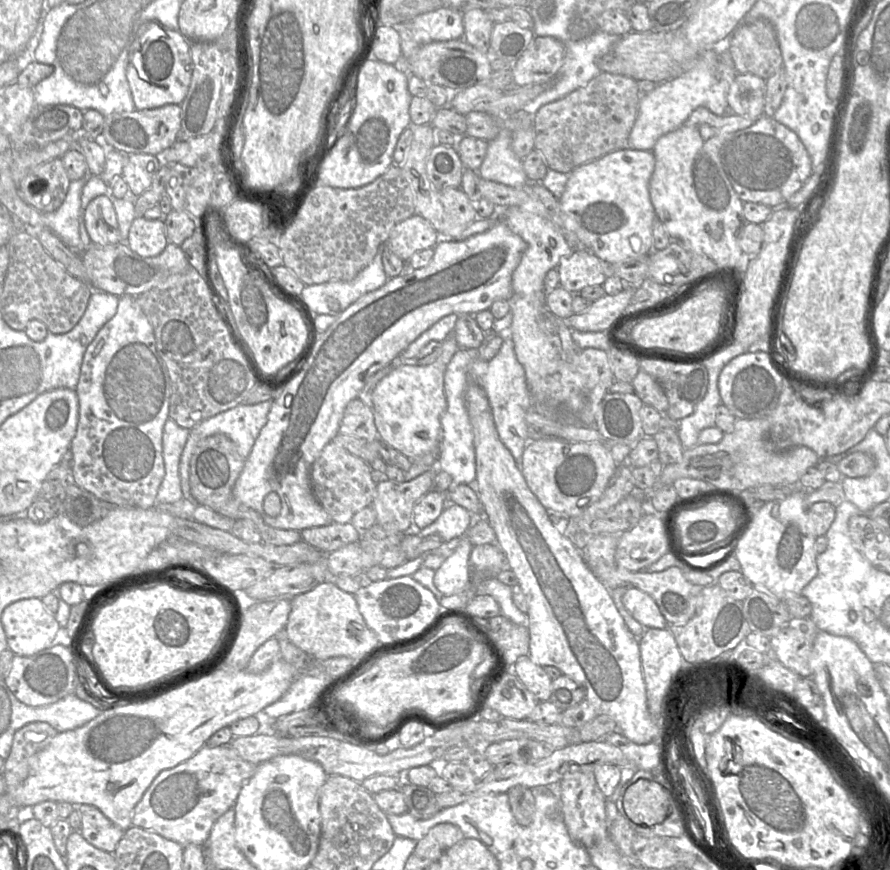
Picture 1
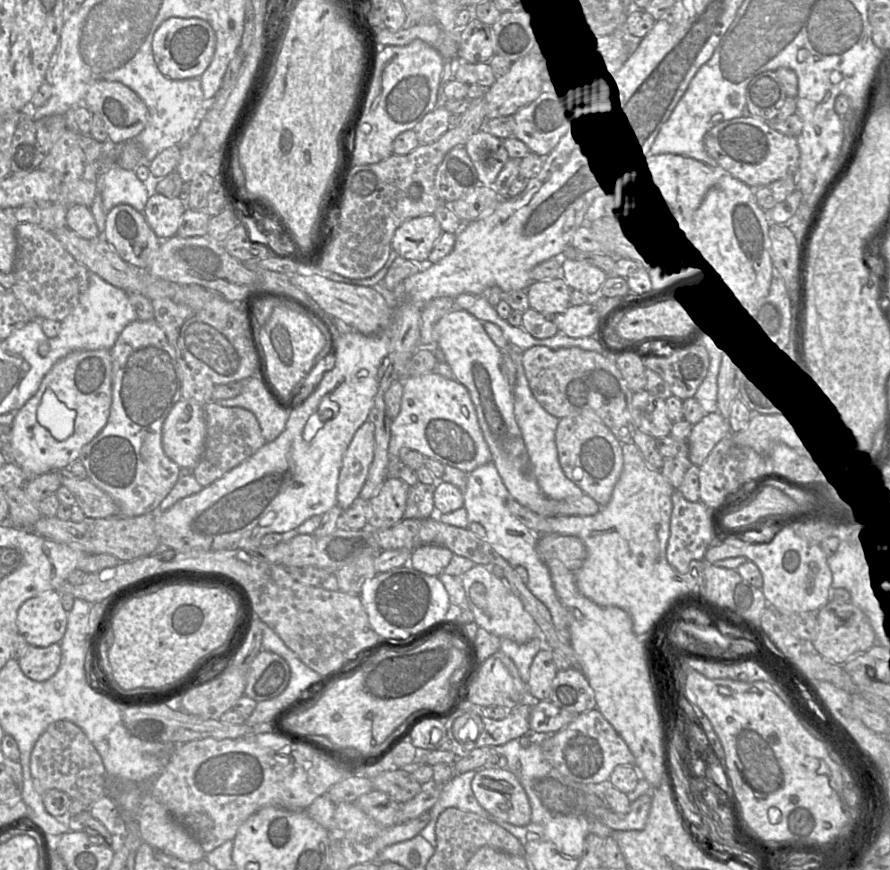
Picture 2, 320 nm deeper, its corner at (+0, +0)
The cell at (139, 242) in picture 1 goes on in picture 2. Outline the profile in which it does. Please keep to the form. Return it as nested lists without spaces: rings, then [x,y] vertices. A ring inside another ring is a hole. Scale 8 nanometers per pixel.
[[[161,194],[151,195],[143,214],[161,240],[168,240],[178,235],[182,216],[187,210],[185,204],[178,198],[167,198]]]

